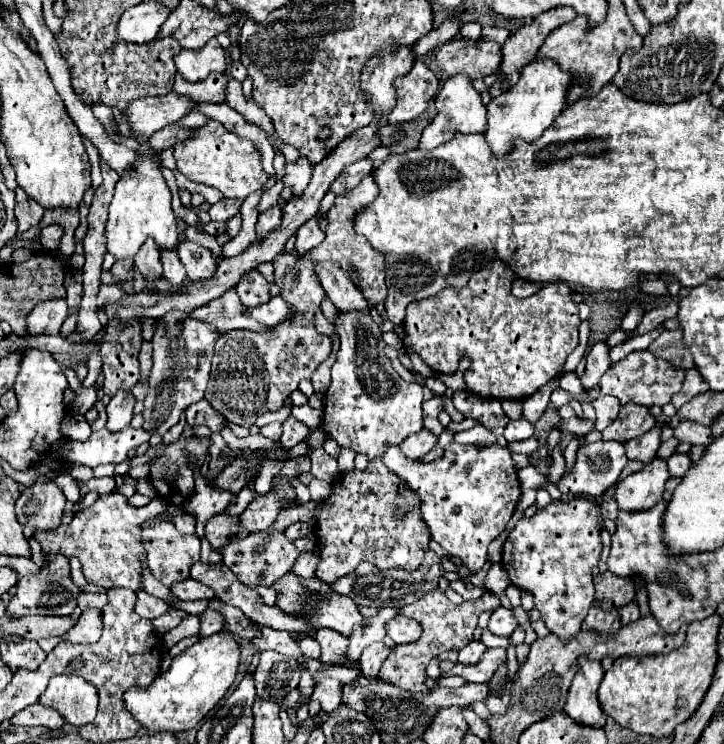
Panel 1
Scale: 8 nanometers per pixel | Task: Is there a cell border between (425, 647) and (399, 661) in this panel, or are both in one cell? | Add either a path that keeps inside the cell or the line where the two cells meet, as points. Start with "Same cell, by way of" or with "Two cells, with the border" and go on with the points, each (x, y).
Same cell, by way of (398, 654)

